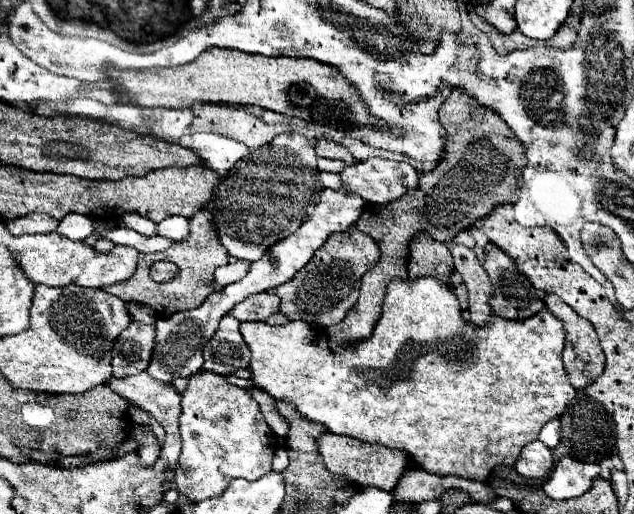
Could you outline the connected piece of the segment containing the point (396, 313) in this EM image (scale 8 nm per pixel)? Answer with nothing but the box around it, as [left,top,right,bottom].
[241,276,575,482]

